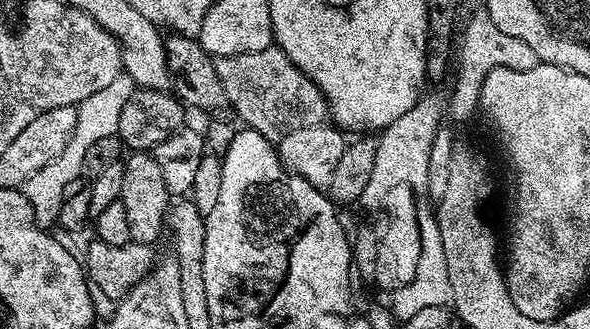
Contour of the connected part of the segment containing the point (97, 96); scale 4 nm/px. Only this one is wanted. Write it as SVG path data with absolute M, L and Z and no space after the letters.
M122 73L115 77L115 81L111 81L111 85L107 85L107 89L99 89L99 93L91 93L91 97L77 104L75 133L71 133L71 141L67 141L67 149L63 149L61 156L51 161L51 165L43 165L43 169L32 175L23 188L27 201L31 201L31 209L40 227L49 229L56 224L59 209L63 206L63 189L67 189L71 181L82 178L83 157L87 157L87 149L91 149L95 141L117 134L119 113L123 113L123 105L127 105L127 97L131 97L134 89L132 77Z

